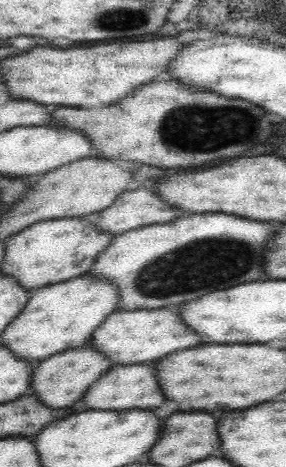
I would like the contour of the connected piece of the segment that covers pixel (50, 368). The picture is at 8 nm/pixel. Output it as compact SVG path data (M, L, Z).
M88 343L77 348L67 349L40 360L36 364L29 393L36 394L46 406L52 406L52 408L65 408L80 404L88 386L104 375L113 365L114 362L104 352L98 350L94 344Z

